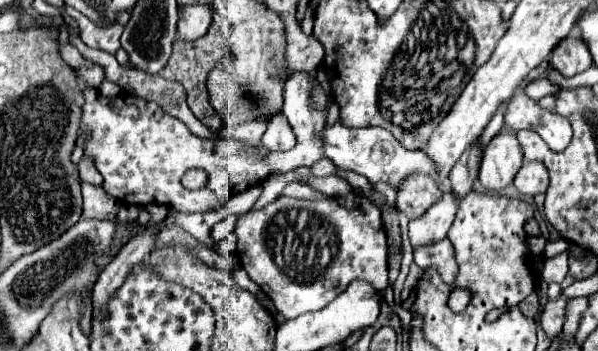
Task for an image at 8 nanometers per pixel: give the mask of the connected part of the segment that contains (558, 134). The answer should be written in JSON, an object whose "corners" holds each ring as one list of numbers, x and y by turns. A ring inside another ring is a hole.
{"corners":[[516,94,508,102,508,110,504,114,506,126,512,130,534,130,542,136,542,140,552,150,564,150,572,140,570,122,558,114,542,110,538,102,528,98,526,94]]}

